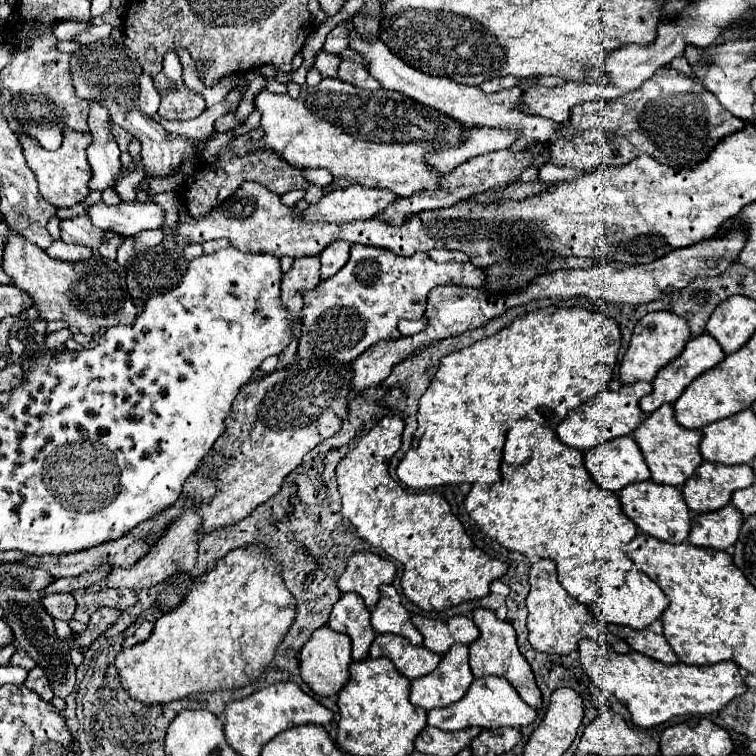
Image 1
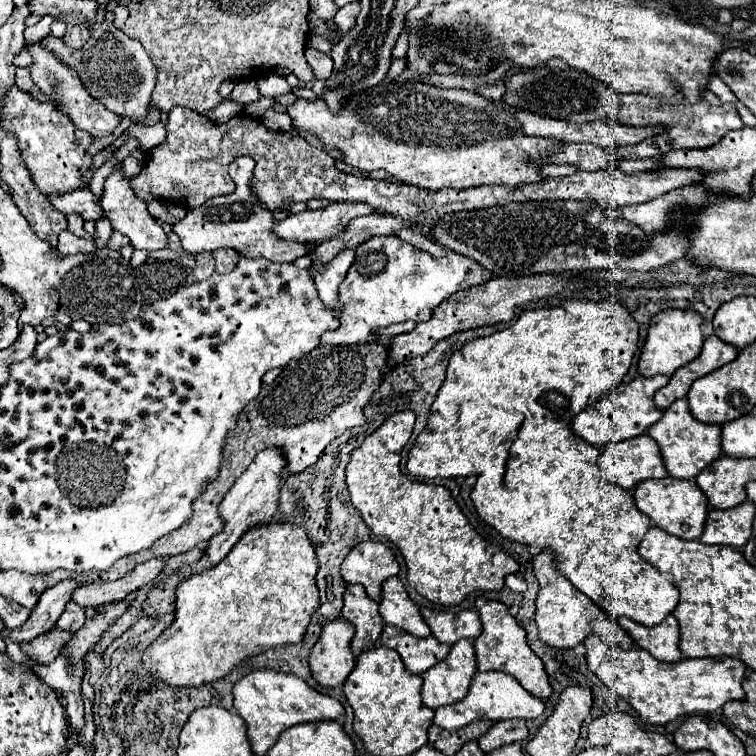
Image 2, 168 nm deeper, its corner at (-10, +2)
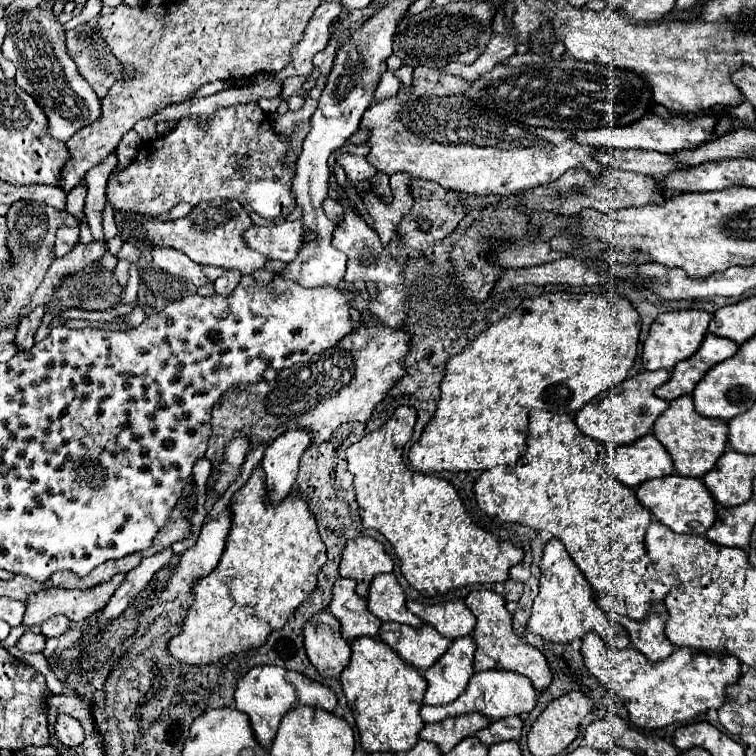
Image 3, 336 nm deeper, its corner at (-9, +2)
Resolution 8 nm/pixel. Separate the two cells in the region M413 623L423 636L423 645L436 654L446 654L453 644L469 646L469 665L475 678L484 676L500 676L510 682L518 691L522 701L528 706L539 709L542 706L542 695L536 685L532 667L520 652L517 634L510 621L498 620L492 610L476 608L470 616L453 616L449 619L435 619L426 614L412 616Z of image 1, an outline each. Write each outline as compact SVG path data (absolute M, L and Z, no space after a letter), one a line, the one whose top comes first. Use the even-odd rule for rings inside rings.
M486 608L474 609L470 617L480 630L479 638L469 645L469 665L475 678L490 675L505 678L518 691L518 695L522 701L527 702L528 706L535 709L541 708L543 704L541 692L536 685L532 667L520 652L517 634L510 621L498 620L496 614Z
M426 614L412 616L413 623L423 636L423 645L436 654L446 654L453 644L473 644L480 636L480 630L470 616L453 616L449 619L435 619Z

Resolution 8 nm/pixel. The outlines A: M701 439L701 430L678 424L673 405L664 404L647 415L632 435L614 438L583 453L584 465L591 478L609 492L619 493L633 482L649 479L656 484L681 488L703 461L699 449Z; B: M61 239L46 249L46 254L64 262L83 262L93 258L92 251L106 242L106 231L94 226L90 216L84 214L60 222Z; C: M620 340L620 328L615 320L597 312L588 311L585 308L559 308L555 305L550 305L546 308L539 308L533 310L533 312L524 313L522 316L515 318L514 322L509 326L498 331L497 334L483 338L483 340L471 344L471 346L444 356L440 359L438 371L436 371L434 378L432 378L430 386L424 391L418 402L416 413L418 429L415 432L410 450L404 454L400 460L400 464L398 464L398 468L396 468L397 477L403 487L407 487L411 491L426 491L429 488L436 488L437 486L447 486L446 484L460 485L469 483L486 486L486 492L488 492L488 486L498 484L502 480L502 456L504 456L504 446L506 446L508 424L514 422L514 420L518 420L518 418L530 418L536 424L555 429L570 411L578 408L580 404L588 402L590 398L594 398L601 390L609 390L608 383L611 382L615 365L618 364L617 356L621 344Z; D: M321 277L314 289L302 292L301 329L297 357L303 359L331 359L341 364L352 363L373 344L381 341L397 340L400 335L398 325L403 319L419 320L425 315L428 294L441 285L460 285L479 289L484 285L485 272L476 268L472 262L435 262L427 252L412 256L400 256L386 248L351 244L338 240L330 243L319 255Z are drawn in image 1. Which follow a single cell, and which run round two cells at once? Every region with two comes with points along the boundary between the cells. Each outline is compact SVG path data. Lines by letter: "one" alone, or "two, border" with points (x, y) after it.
A: two, border (632, 435), (647, 465), (651, 478)
B: two, border (60, 239), (68, 243), (85, 245), (91, 251)
C: one
D: two, border (353, 244), (350, 248), (348, 259), (337, 272), (321, 279)

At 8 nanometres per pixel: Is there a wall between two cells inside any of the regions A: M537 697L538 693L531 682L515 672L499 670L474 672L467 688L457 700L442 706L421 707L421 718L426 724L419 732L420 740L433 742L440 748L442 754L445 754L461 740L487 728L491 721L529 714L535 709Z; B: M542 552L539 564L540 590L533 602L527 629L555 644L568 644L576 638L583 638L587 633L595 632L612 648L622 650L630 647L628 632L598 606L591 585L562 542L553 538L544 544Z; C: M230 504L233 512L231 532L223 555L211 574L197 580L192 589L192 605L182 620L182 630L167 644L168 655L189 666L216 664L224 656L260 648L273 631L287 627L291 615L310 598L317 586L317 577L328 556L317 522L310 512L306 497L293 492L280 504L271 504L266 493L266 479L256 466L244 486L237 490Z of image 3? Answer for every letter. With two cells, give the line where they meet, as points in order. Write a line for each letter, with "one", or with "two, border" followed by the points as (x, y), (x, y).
A: two, border (491, 720), (479, 711), (471, 711), (463, 715), (447, 717), (436, 723), (426, 723)
B: one
C: one

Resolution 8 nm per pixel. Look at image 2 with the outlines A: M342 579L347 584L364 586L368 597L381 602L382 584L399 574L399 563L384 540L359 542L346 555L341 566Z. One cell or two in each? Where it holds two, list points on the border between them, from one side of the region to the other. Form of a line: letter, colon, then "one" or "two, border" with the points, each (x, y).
A: one

